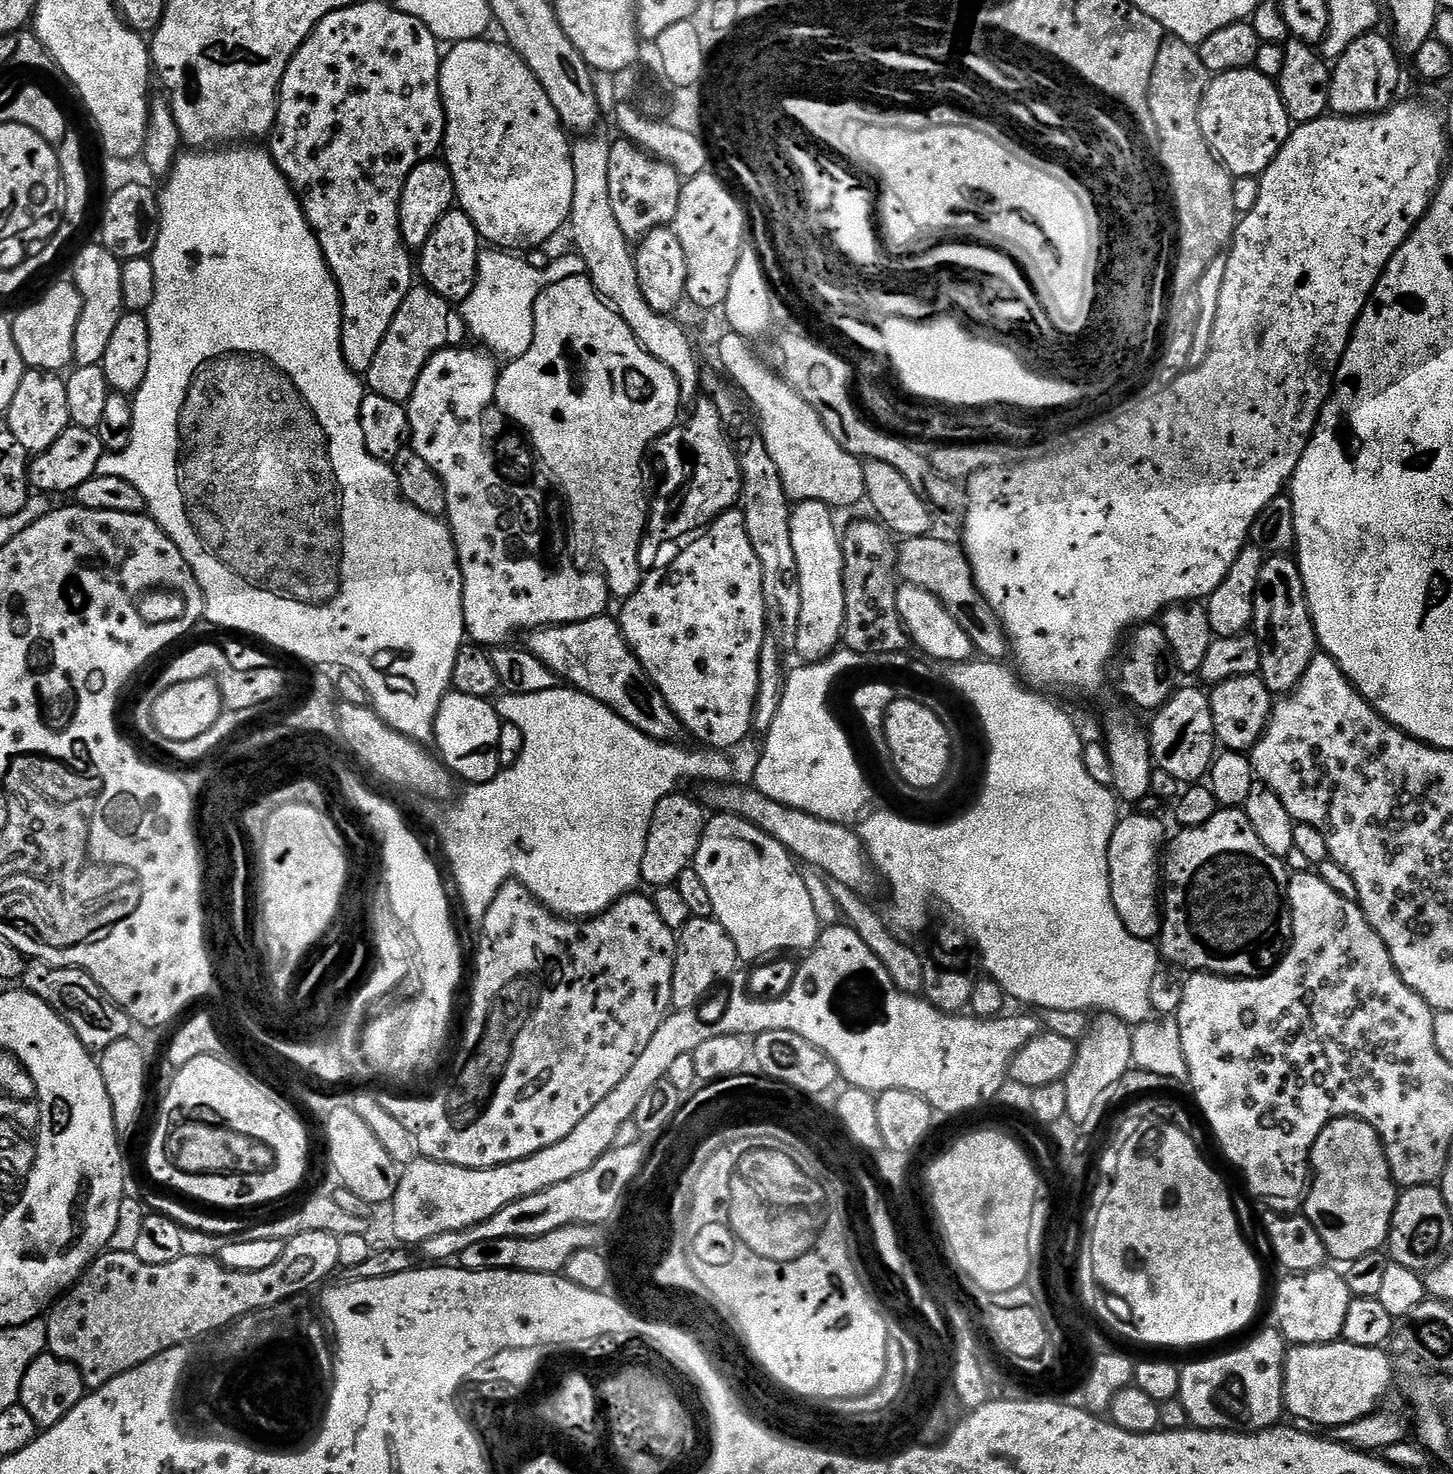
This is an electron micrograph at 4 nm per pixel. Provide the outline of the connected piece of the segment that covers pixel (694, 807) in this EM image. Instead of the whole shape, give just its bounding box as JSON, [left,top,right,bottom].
[640,794,706,889]

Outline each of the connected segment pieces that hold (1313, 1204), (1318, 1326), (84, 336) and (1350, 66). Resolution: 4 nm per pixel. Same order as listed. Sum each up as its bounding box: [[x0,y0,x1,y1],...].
[[1302,1116,1398,1262],[1272,1266,1353,1345],[72,242,124,367],[1329,34,1400,116]]

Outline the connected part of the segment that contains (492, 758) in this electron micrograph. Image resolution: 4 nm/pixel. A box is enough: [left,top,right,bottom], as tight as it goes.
[432,690,502,785]

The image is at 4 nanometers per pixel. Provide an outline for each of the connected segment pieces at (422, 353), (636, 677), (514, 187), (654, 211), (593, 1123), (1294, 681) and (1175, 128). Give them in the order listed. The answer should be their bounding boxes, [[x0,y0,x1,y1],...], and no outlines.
[[366,286,453,405],[526,614,685,742],[440,38,574,250],[610,138,682,242],[390,1009,724,1246],[1252,554,1318,698],[1148,36,1238,382]]

